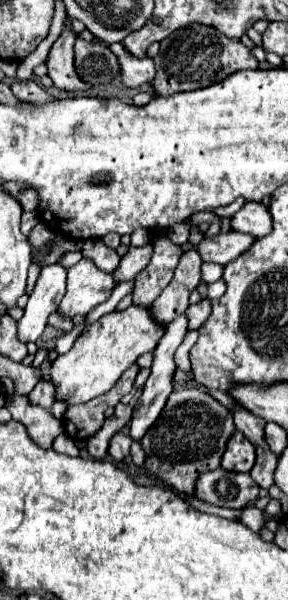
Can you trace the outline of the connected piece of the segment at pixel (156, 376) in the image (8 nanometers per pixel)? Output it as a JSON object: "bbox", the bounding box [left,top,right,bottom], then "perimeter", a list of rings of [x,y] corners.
{"bbox":[130,316,188,440],"perimeter":[[[176,316],[168,328],[166,328],[166,334],[162,336],[162,340],[158,342],[156,350],[154,350],[154,364],[152,364],[152,372],[150,372],[150,378],[146,380],[144,384],[144,390],[142,390],[142,396],[138,398],[136,406],[134,406],[134,414],[132,414],[132,420],[130,420],[130,436],[132,440],[140,440],[144,436],[144,432],[148,432],[148,428],[156,422],[156,418],[160,416],[170,392],[172,392],[172,372],[176,370],[176,362],[174,362],[174,352],[176,348],[180,346],[180,342],[184,340],[188,332],[188,320],[186,316]]]}

